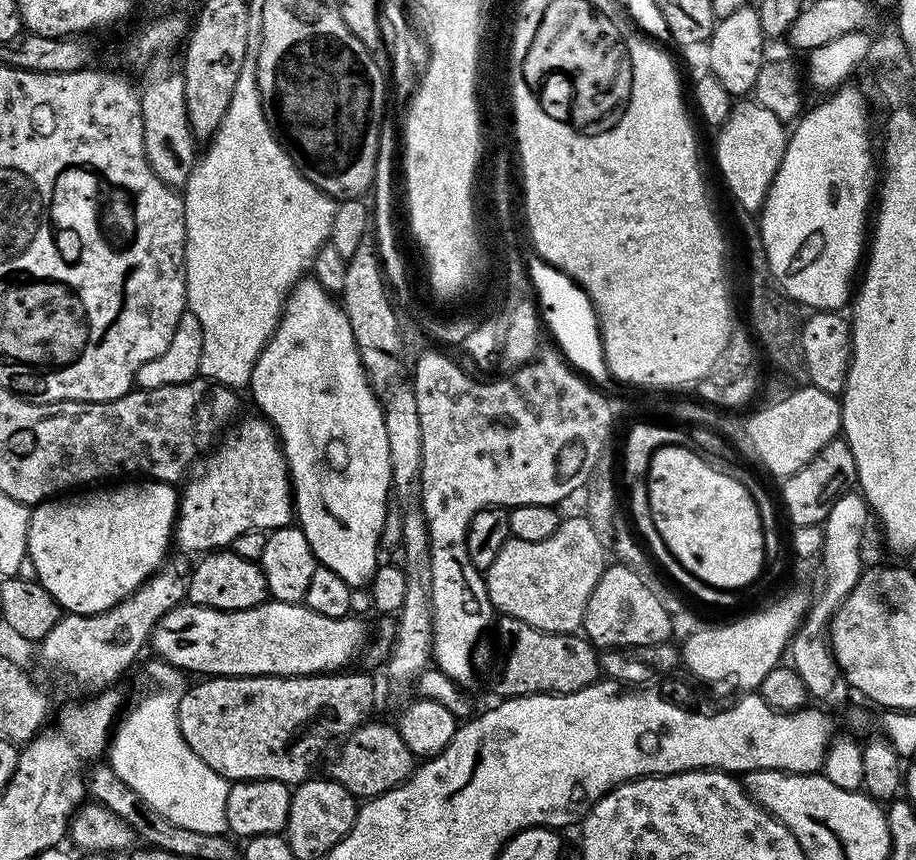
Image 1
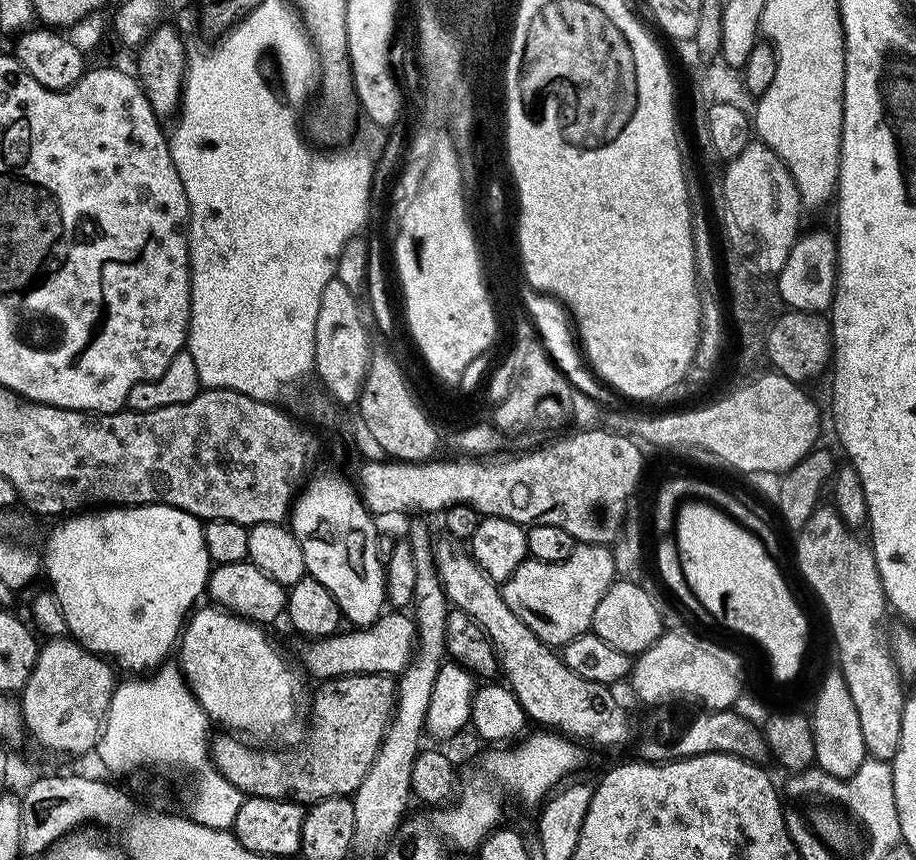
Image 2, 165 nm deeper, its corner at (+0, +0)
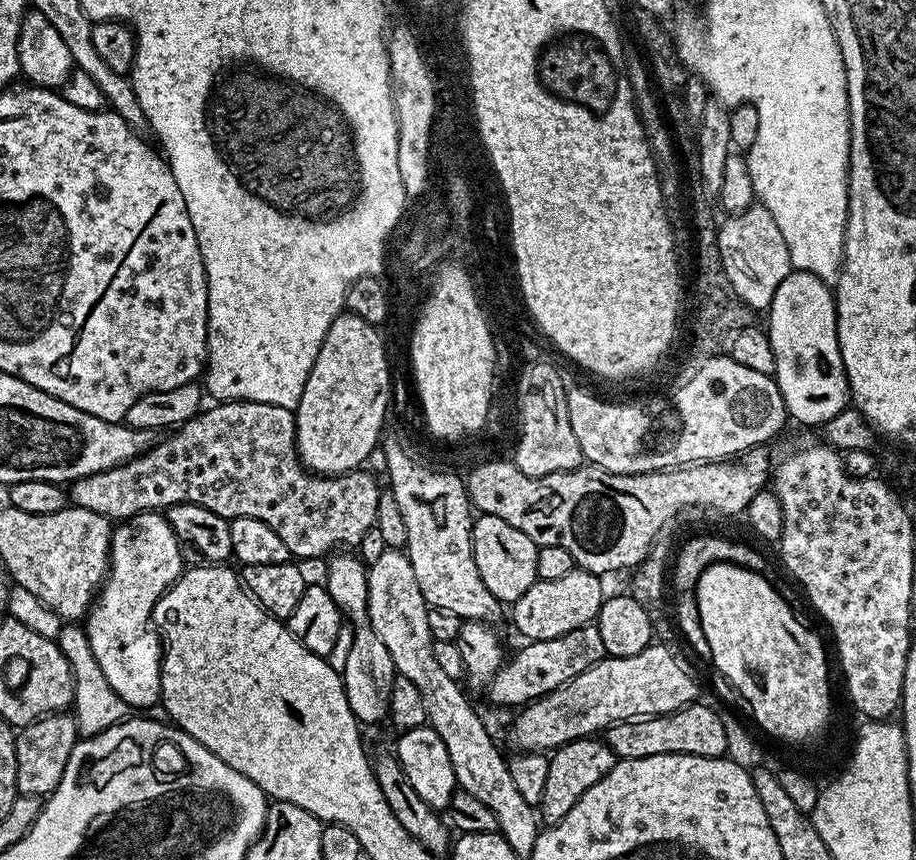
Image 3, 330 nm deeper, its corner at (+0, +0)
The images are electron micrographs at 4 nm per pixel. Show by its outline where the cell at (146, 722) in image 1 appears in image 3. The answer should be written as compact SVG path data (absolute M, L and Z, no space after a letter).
M74 622L65 623L55 641L66 662L70 662L72 667L72 698L77 733L81 737L96 736L125 719L130 712L128 703L118 698L118 694L114 694L114 690L106 682L106 674L102 674L102 666L98 666L88 645L85 629Z

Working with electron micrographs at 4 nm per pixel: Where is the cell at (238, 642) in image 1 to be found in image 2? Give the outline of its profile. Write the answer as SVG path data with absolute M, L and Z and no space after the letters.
M388 610L368 628L348 630L352 632L341 630L334 636L305 639L299 660L303 671L309 677L321 676L324 682L341 676L361 676L363 672L399 677L412 662L417 646L415 619L411 615L404 615L408 614L400 610Z

